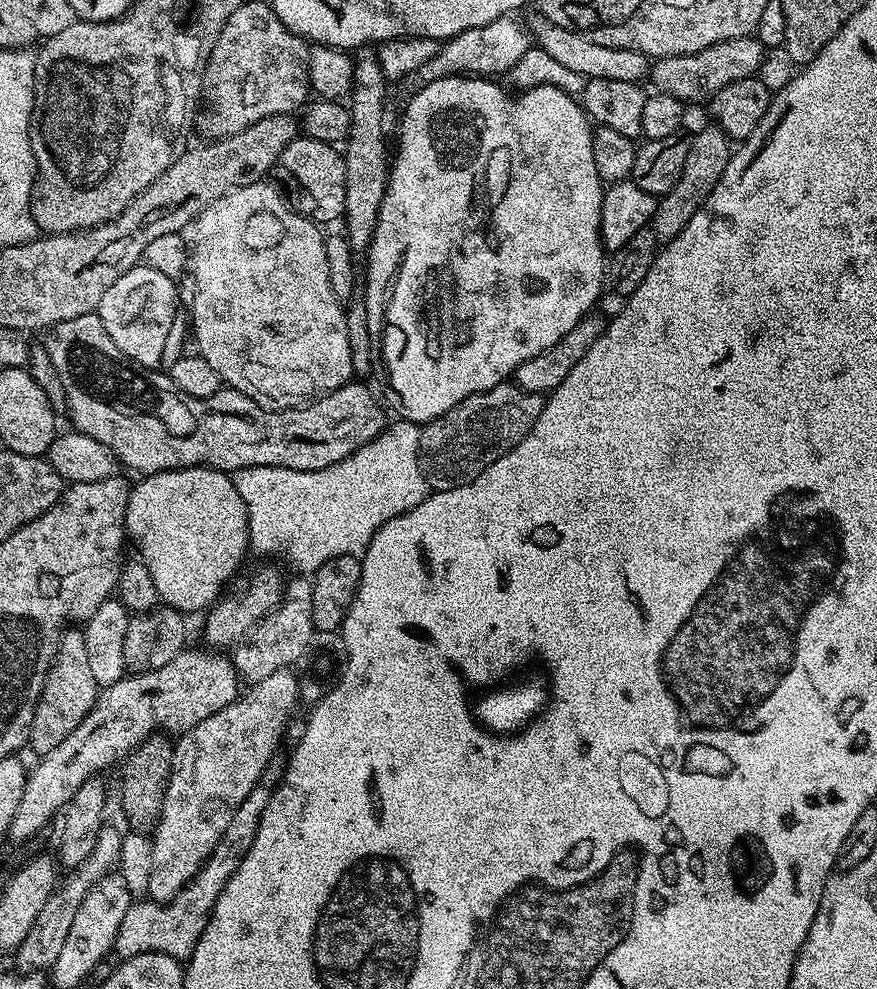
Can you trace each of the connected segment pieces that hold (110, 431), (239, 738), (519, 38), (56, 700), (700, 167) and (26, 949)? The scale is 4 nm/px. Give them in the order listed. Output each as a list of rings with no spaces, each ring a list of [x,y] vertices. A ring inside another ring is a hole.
[[[96,312],[90,314],[82,314],[82,318],[70,318],[66,322],[58,322],[47,333],[48,341],[46,347],[50,358],[54,362],[54,370],[58,370],[58,378],[62,378],[62,390],[66,390],[66,416],[72,419],[71,427],[75,431],[86,434],[90,438],[94,438],[94,442],[100,442],[102,446],[106,446],[112,451],[113,456],[121,465],[124,464],[134,471],[140,472],[144,476],[154,475],[156,472],[176,471],[179,468],[198,467],[200,465],[208,465],[210,468],[216,468],[220,472],[235,474],[239,468],[253,468],[254,466],[274,466],[275,468],[289,468],[290,470],[322,470],[326,466],[334,466],[334,462],[342,462],[342,458],[346,458],[350,454],[354,454],[354,450],[358,450],[362,446],[366,446],[374,438],[378,438],[378,434],[384,431],[386,427],[386,419],[384,420],[384,412],[386,408],[383,403],[376,401],[376,396],[367,388],[364,382],[349,382],[343,384],[338,390],[327,392],[325,396],[318,396],[315,400],[294,408],[263,408],[258,402],[254,402],[250,396],[236,392],[233,388],[225,387],[223,390],[214,393],[210,398],[194,398],[190,394],[186,394],[182,390],[178,390],[178,386],[174,386],[171,375],[167,371],[157,370],[155,368],[144,368],[141,364],[135,364],[126,354],[122,354],[122,350],[118,350],[118,346],[114,346],[114,338],[110,338],[110,334],[106,334],[106,326],[102,322],[102,318]]]
[[[292,668],[274,670],[274,674],[262,678],[262,682],[251,685],[247,691],[237,696],[234,702],[230,702],[230,706],[210,714],[175,741],[172,750],[173,766],[165,790],[165,800],[151,833],[152,851],[147,853],[150,860],[147,895],[151,899],[157,900],[160,904],[167,904],[178,895],[181,888],[185,888],[195,878],[200,867],[219,846],[222,834],[226,834],[226,826],[230,826],[234,810],[238,810],[238,806],[246,802],[250,790],[254,790],[263,781],[260,779],[263,778],[272,755],[280,746],[280,739],[283,738],[284,731],[296,712],[296,703],[301,703],[302,700],[302,680],[294,673]]]
[[[511,15],[498,18],[494,22],[486,22],[486,26],[474,26],[474,30],[466,30],[462,34],[443,41],[442,47],[426,62],[421,69],[414,70],[410,80],[413,85],[423,86],[440,80],[443,76],[467,74],[477,78],[503,77],[522,58],[530,47],[530,32]]]
[[[69,627],[60,636],[60,645],[52,659],[42,694],[36,703],[34,718],[30,722],[27,747],[41,757],[65,741],[66,736],[90,714],[98,695],[94,674],[90,671],[90,661],[86,655],[86,638],[79,627]]]
[[[715,126],[702,129],[691,137],[690,151],[686,154],[685,165],[678,182],[657,201],[652,227],[659,243],[665,244],[677,237],[685,229],[697,210],[703,207],[706,198],[713,192],[714,186],[728,165],[732,153],[730,141],[724,132]]]
[[[108,795],[102,806],[102,814],[104,815],[102,826],[94,842],[94,850],[90,850],[90,858],[83,860],[80,867],[71,874],[65,875],[68,876],[65,880],[63,877],[62,883],[46,902],[46,906],[42,906],[38,918],[34,918],[34,926],[30,926],[30,934],[26,934],[19,948],[15,949],[16,964],[20,967],[17,969],[34,973],[51,969],[58,954],[62,954],[62,946],[66,946],[66,934],[70,934],[70,925],[74,923],[74,914],[78,914],[78,906],[82,906],[82,898],[86,898],[89,890],[121,863],[123,842],[129,835],[130,827],[119,795]]]

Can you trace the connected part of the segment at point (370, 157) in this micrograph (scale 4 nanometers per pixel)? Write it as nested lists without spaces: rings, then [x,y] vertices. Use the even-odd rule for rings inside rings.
[[[370,48],[361,49],[355,57],[355,82],[350,97],[349,112],[352,113],[352,128],[345,143],[344,165],[346,166],[346,206],[344,207],[345,235],[355,253],[363,253],[371,242],[374,226],[377,225],[378,210],[382,198],[387,192],[388,173],[390,171],[390,152],[386,150],[384,138],[384,112],[386,110],[386,85],[388,79],[381,68],[377,53]]]

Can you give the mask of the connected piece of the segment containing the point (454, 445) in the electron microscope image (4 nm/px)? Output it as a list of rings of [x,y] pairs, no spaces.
[[[502,382],[489,392],[479,392],[458,402],[445,416],[429,420],[420,430],[420,465],[429,489],[454,490],[478,478],[478,474],[526,438],[534,422],[538,422],[538,414],[542,414],[544,401],[541,393],[522,390],[515,382]]]

